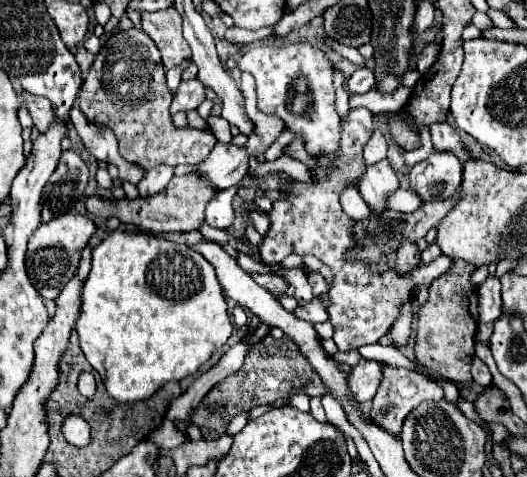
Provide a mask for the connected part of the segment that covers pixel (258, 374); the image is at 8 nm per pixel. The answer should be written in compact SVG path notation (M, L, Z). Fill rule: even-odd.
M264 337L246 355L246 361L238 373L226 377L204 395L204 399L194 409L188 423L198 425L202 431L202 437L206 441L212 441L224 435L226 425L230 423L232 417L246 413L258 405L274 403L276 399L288 399L290 395L296 395L296 393L306 393L308 397L322 397L326 389L318 373L314 373L312 365L306 361L306 357L298 351L298 347L288 337L282 337L282 339Z

